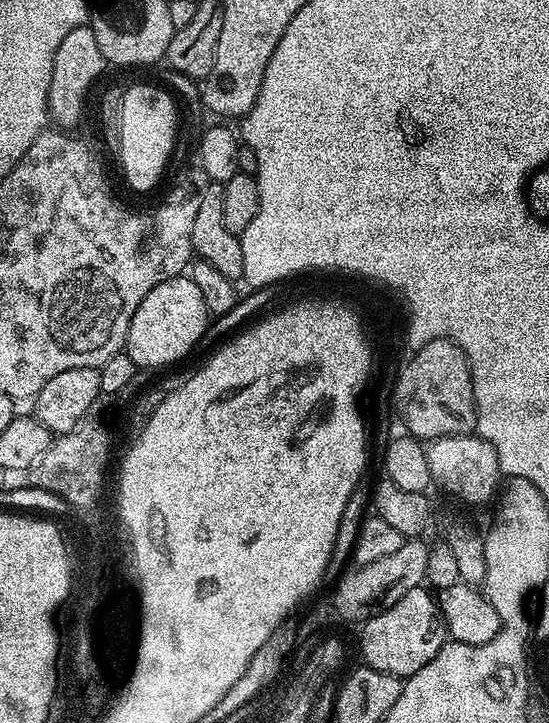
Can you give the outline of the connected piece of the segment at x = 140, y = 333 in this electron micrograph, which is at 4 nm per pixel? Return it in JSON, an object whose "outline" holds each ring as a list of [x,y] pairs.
{"outline":[[[187,275],[175,276],[162,282],[142,298],[134,318],[130,322],[126,351],[134,358],[137,369],[164,368],[175,360],[180,360],[200,339],[208,328],[210,313],[206,302],[202,302],[202,293]]]}

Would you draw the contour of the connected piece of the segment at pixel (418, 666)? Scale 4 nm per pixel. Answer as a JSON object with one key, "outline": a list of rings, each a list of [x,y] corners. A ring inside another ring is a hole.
{"outline":[[[421,586],[410,590],[410,594],[402,594],[394,606],[384,608],[374,616],[369,616],[363,621],[360,632],[360,652],[364,655],[363,663],[374,670],[382,670],[386,674],[394,674],[401,678],[407,678],[422,670],[438,650],[442,650],[446,643],[446,629],[444,617],[440,614],[440,605],[437,597],[427,587]]]}

